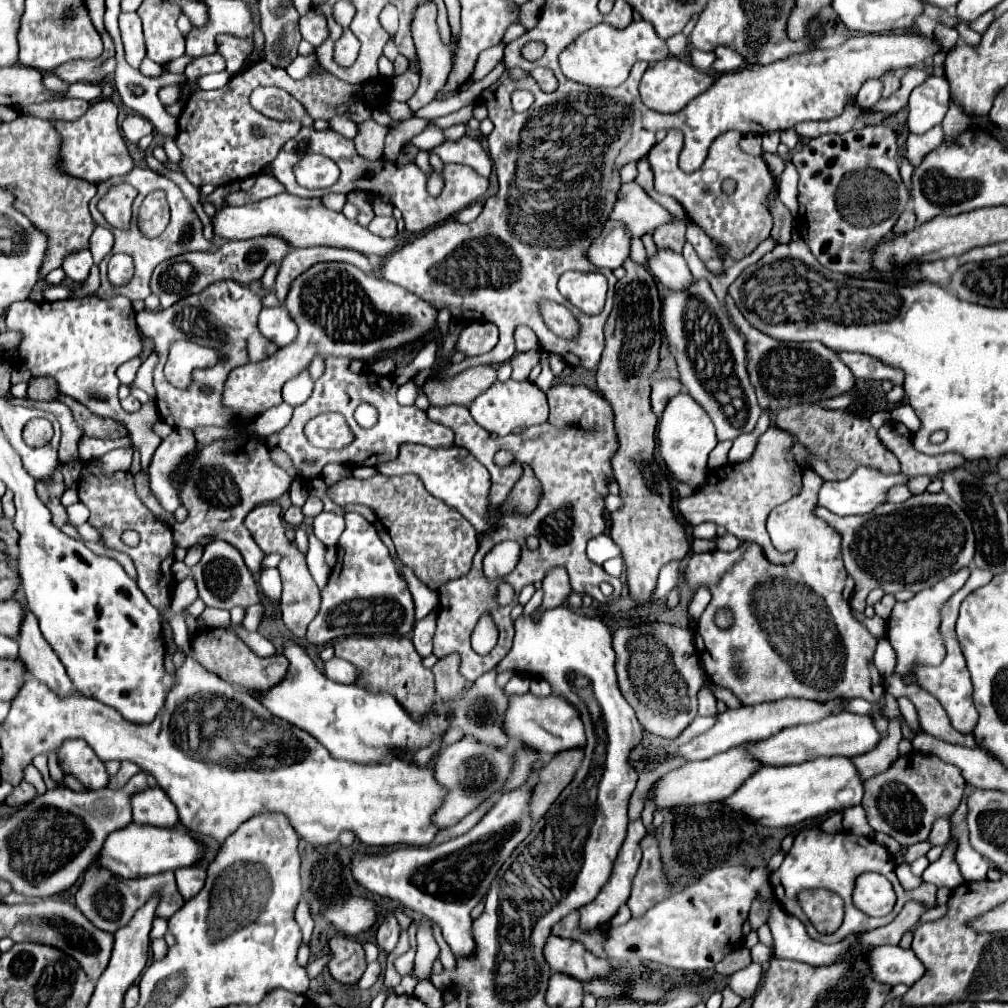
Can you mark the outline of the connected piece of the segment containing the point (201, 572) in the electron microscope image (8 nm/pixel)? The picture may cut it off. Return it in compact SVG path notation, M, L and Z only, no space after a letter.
M211 540L205 546L203 558L191 568L191 576L197 584L199 598L211 608L231 610L235 606L247 608L247 606L253 606L259 602L259 590L257 590L253 574L247 570L239 550L223 540Z

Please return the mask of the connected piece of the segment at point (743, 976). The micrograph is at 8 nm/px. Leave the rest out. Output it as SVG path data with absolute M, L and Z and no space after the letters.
M751 962L746 968L736 972L729 979L729 987L742 998L753 995L761 979L762 966Z

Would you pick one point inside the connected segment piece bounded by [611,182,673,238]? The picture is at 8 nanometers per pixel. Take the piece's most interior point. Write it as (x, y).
(633, 207)

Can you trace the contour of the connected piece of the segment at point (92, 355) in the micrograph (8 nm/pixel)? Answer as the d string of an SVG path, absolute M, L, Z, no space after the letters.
M67 298L59 302L15 302L7 312L7 326L21 334L19 354L21 362L33 376L53 378L59 394L75 398L89 408L95 416L111 418L127 428L133 446L141 450L141 472L147 474L153 452L161 444L161 438L151 430L151 424L159 418L155 402L141 408L137 414L129 414L121 408L117 398L119 380L115 376L117 366L141 354L141 336L133 318L133 306L125 298Z

